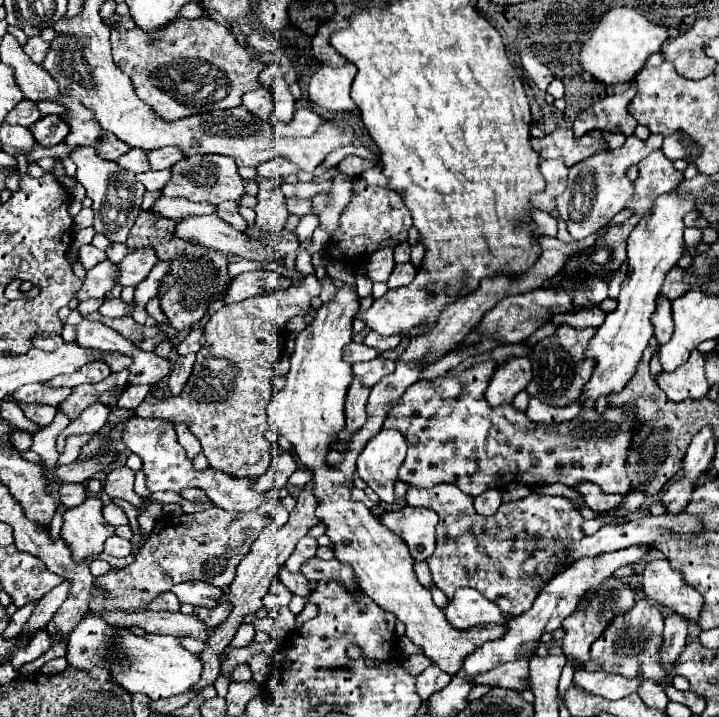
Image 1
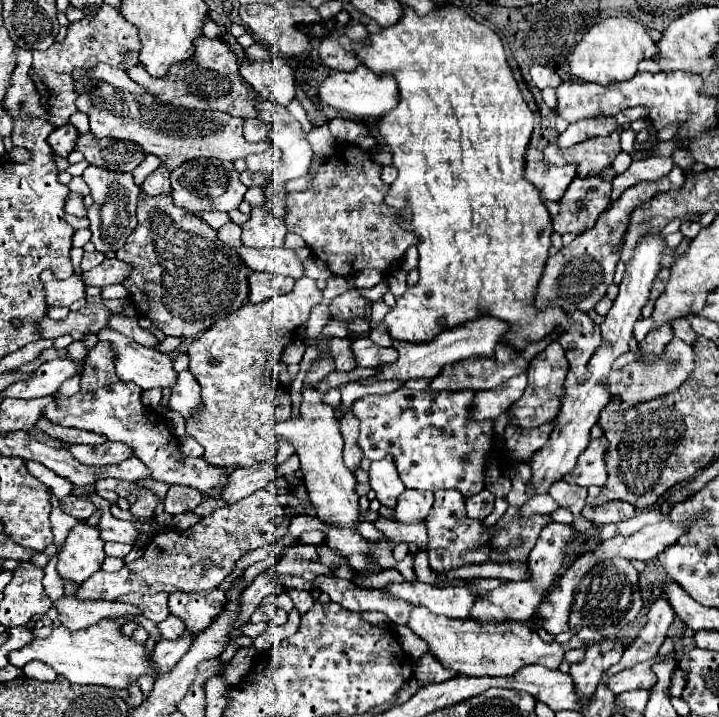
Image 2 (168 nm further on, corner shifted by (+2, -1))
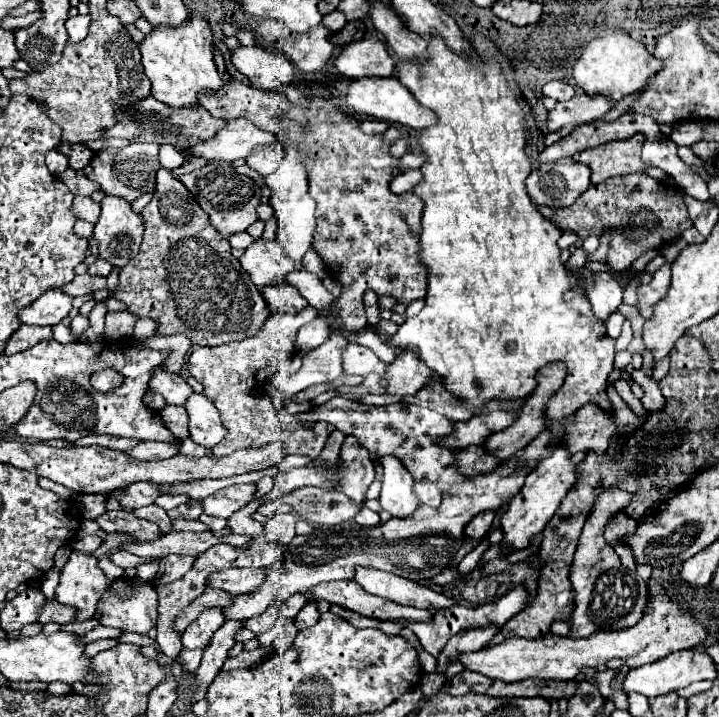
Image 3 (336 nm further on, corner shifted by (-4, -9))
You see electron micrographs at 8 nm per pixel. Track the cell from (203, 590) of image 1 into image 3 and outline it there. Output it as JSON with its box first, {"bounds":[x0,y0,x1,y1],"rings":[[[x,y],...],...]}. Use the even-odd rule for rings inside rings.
{"bounds":[182,607,224,649],"rings":[[[210,607],[200,613],[200,617],[188,625],[182,635],[182,647],[186,649],[204,649],[210,643],[210,637],[224,623],[220,607]]]}

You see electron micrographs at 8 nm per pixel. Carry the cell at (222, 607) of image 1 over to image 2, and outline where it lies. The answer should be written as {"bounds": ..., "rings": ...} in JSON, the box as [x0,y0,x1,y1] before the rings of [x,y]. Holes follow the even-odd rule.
{"bounds":[154,629,196,673],"rings":[[[184,629],[184,633],[174,641],[158,641],[154,647],[154,657],[156,657],[156,665],[160,665],[160,673],[172,669],[172,665],[176,665],[176,661],[180,661],[180,657],[190,649],[194,639],[196,633]]]}

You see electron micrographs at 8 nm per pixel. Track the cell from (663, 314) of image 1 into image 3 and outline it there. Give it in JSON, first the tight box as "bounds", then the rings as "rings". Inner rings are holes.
{"bounds":[632,351,664,413],"rings":[[[644,351],[644,369],[632,373],[632,379],[636,383],[640,383],[642,389],[644,389],[644,397],[640,399],[642,407],[648,409],[650,413],[660,411],[664,407],[664,397],[662,397],[662,391],[658,387],[658,381],[654,381],[650,377],[652,367],[654,367],[654,357],[650,357],[650,351]]]}

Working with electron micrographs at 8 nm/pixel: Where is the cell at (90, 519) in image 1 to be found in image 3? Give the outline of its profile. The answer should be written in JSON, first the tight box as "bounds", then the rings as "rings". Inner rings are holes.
{"bounds":[56,551,110,621],"rings":[[[74,551],[60,573],[56,599],[62,605],[76,609],[74,621],[88,621],[94,617],[96,605],[108,585],[110,581],[98,569],[98,559],[88,553]]]}

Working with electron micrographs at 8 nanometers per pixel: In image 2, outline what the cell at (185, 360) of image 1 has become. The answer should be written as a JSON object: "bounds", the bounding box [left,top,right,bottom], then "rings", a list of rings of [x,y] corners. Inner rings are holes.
{"bounds":[168,369,200,417],"rings":[[[188,369],[178,373],[168,405],[182,417],[190,417],[200,407],[200,385],[194,381],[194,375]]]}

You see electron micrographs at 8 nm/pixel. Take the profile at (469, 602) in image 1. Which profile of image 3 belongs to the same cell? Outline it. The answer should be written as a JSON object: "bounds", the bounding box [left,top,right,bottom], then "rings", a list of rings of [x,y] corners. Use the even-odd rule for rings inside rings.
{"bounds":[354,567,454,609],"rings":[[[358,567],[354,573],[354,581],[360,583],[368,593],[386,597],[400,605],[410,605],[418,609],[442,609],[454,605],[452,599],[444,597],[438,591],[432,591],[400,575],[378,571],[372,567]]]}

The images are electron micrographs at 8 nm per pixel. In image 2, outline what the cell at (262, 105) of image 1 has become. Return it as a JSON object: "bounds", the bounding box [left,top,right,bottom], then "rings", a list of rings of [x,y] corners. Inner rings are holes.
{"bounds":[256,101,312,219],"rings":[[[262,101],[262,103],[256,103],[256,119],[260,121],[266,121],[268,125],[272,125],[272,133],[270,133],[270,139],[280,147],[282,151],[282,167],[276,169],[276,173],[272,175],[274,183],[278,185],[278,191],[280,191],[280,197],[276,197],[270,205],[272,213],[276,213],[276,217],[282,217],[284,219],[284,213],[286,213],[286,205],[284,205],[284,199],[282,195],[286,193],[284,191],[284,183],[290,181],[290,179],[296,179],[296,177],[302,177],[308,173],[308,167],[310,167],[310,161],[312,161],[312,149],[310,149],[310,143],[306,141],[306,135],[300,127],[300,123],[286,111],[286,107],[282,105],[276,105],[276,103],[270,103],[270,101]]]}

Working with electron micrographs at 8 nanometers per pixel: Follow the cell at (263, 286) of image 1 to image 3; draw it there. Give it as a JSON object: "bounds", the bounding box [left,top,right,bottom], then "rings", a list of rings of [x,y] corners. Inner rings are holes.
{"bounds":[262,283,306,313],"rings":[[[288,283],[266,287],[262,291],[262,297],[270,305],[270,311],[272,313],[280,313],[280,311],[298,313],[298,311],[302,311],[306,307],[306,299],[298,293],[298,289],[294,289]]]}

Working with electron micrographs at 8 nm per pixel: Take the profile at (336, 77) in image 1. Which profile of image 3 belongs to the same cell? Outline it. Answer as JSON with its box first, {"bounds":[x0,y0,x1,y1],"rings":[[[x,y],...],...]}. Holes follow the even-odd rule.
{"bounds":[344,77,438,131],"rings":[[[362,77],[352,81],[348,95],[344,97],[344,105],[350,113],[360,115],[360,117],[374,117],[390,123],[400,123],[410,129],[422,131],[438,121],[436,113],[422,107],[416,97],[396,79],[396,77]]]}

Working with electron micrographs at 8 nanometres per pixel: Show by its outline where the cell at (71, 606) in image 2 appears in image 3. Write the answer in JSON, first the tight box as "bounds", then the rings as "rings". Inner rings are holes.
{"bounds":[38,599,74,625],"rings":[[[46,599],[44,607],[40,609],[38,621],[40,621],[42,625],[46,625],[46,623],[50,623],[50,621],[54,621],[54,623],[58,623],[58,625],[64,625],[64,623],[70,623],[72,617],[74,617],[74,609],[58,603],[56,599]]]}

